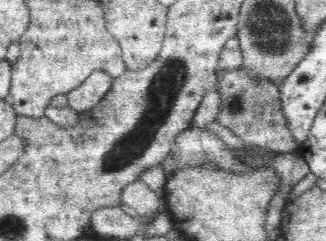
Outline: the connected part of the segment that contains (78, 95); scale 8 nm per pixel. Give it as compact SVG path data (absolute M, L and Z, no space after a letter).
M101 70L94 71L79 88L67 94L68 105L81 112L93 109L111 91L114 79Z

